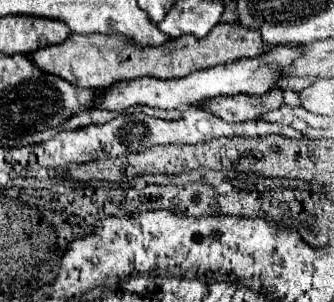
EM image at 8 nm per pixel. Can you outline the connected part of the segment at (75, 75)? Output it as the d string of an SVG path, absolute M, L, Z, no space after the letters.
M217 24L205 38L181 36L179 40L169 40L163 46L155 48L137 48L131 46L121 36L113 34L71 34L65 42L41 48L31 54L31 60L49 74L61 76L67 82L81 88L107 88L107 84L117 84L119 80L133 78L183 78L195 70L213 68L241 58L255 58L265 52L265 44L255 30L241 28L239 24Z

